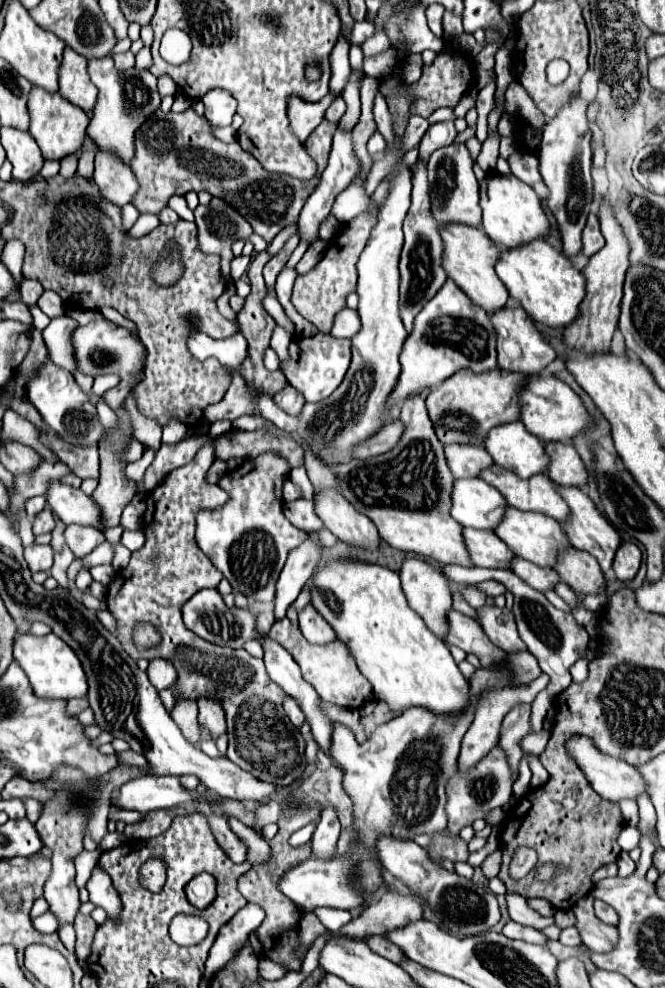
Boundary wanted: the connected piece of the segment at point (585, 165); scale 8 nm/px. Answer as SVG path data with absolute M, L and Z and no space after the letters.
M579 96L571 98L559 114L549 120L543 128L541 150L539 150L539 172L545 186L549 188L547 208L557 220L557 228L563 240L563 254L575 258L581 252L581 232L593 202L593 182L591 182L591 130L587 122L587 102Z

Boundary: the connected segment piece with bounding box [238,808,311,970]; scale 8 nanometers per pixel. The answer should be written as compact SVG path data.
M289 808L283 810L281 820L279 820L279 832L269 842L269 846L271 846L271 860L267 864L253 866L253 870L249 870L249 872L243 874L238 880L238 890L243 894L248 903L259 904L265 910L265 914L267 914L265 920L263 920L263 924L257 928L257 934L261 938L265 956L271 958L271 960L275 960L275 962L285 964L289 970L299 970L301 968L301 962L295 958L299 908L277 890L275 882L287 870L287 866L295 866L295 864L299 864L299 862L303 862L303 860L307 860L311 856L311 844L307 842L305 846L291 848L287 840L289 840Z

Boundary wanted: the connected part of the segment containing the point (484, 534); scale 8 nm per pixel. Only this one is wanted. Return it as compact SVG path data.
M463 530L469 558L475 566L485 568L509 568L515 556L491 530Z

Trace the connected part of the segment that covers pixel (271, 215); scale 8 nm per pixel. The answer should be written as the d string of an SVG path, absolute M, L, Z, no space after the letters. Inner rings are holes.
M161 108L135 132L135 158L131 160L131 168L139 180L141 190L133 198L133 204L139 212L157 214L165 208L167 200L175 194L185 196L189 190L201 192L207 190L211 196L219 196L223 192L233 192L237 200L239 212L253 222L255 234L261 234L267 242L273 240L283 228L297 222L297 216L315 190L321 172L327 166L331 138L337 130L337 122L329 122L327 118L313 130L313 134L305 142L305 150L317 164L317 174L303 182L297 178L277 178L267 172L249 152L245 152L237 142L225 144L211 136L209 122L197 116L191 108L181 114L165 114Z

